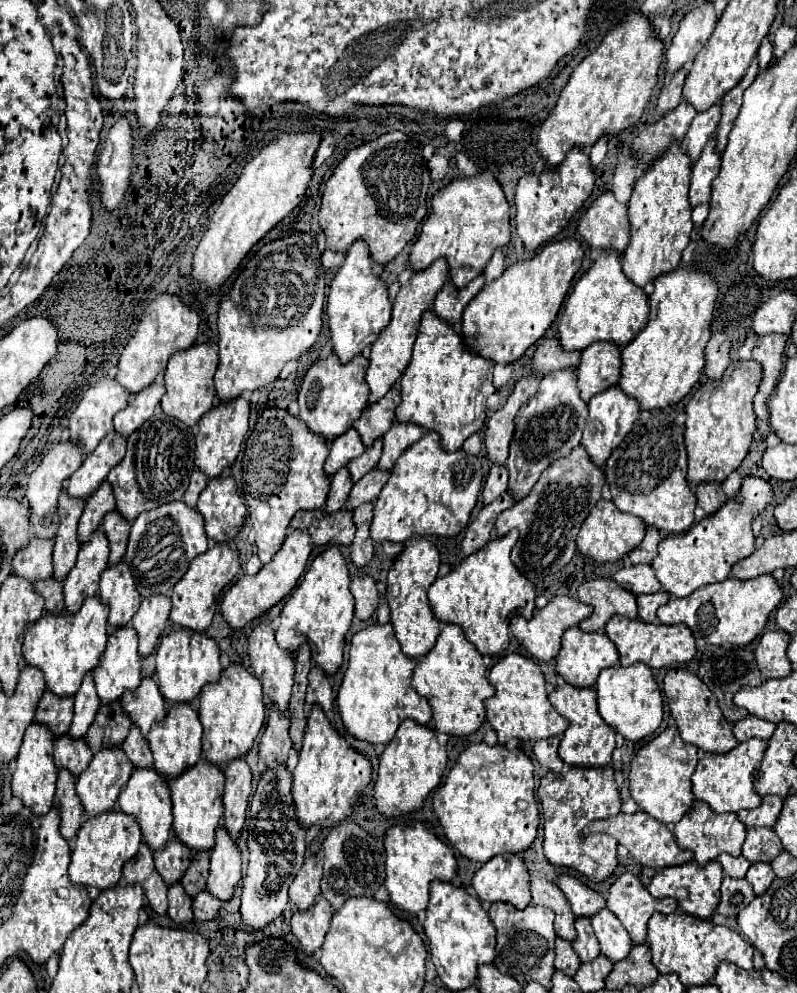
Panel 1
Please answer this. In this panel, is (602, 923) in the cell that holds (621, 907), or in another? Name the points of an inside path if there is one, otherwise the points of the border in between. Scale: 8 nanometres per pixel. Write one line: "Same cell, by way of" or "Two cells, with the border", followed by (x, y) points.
Two cells, with the border (606, 907), (617, 916), (623, 928), (627, 930), (634, 945)

